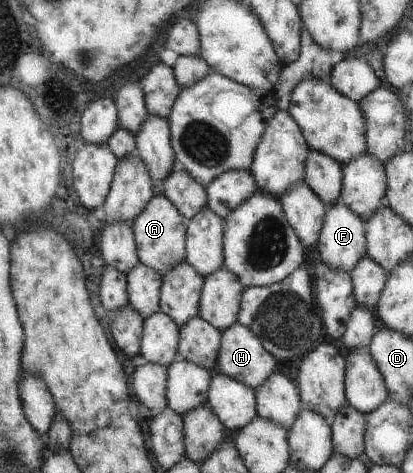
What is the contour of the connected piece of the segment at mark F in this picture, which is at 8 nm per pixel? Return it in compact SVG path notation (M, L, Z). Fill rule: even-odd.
M337 201L331 207L328 207L319 234L318 244L316 245L321 262L332 270L350 274L357 262L366 257L364 222L358 215L349 211L349 208L341 201Z

